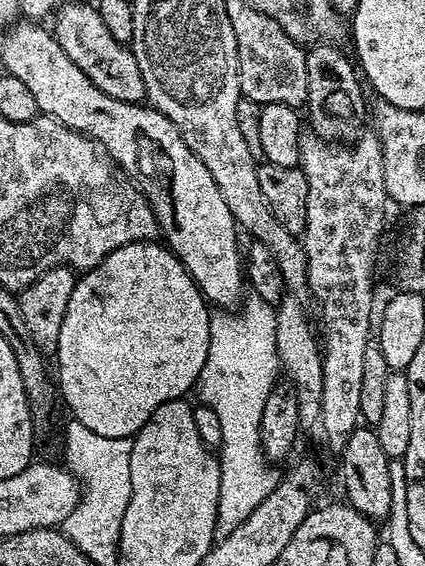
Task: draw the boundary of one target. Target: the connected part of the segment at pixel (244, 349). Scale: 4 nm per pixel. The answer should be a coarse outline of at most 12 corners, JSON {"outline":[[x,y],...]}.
{"outline":[[275,307],[210,315],[197,401],[220,416],[215,539],[278,487],[262,450]]}

